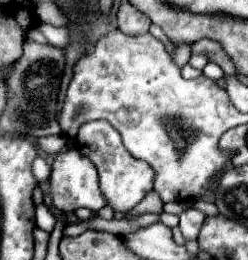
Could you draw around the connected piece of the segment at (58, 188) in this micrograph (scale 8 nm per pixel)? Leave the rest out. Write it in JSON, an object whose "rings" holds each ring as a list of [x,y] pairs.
{"rings":[[[70,148],[68,152],[60,152],[52,164],[52,176],[50,176],[50,198],[52,204],[68,214],[68,212],[76,212],[78,208],[90,208],[92,212],[98,212],[100,208],[106,206],[106,198],[100,192],[98,186],[98,172],[96,166],[82,156],[76,148]]]}

